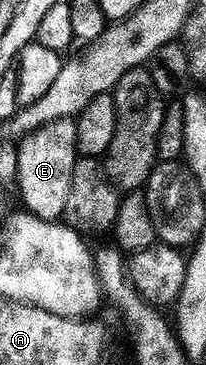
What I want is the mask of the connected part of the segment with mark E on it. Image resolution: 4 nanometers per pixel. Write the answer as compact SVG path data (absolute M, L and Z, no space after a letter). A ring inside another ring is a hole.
M67 111L67 115L51 115L51 119L43 119L43 123L37 124L27 133L25 144L21 143L18 148L17 184L23 193L24 208L38 219L56 222L66 214L72 177L79 162L79 116L78 111Z

